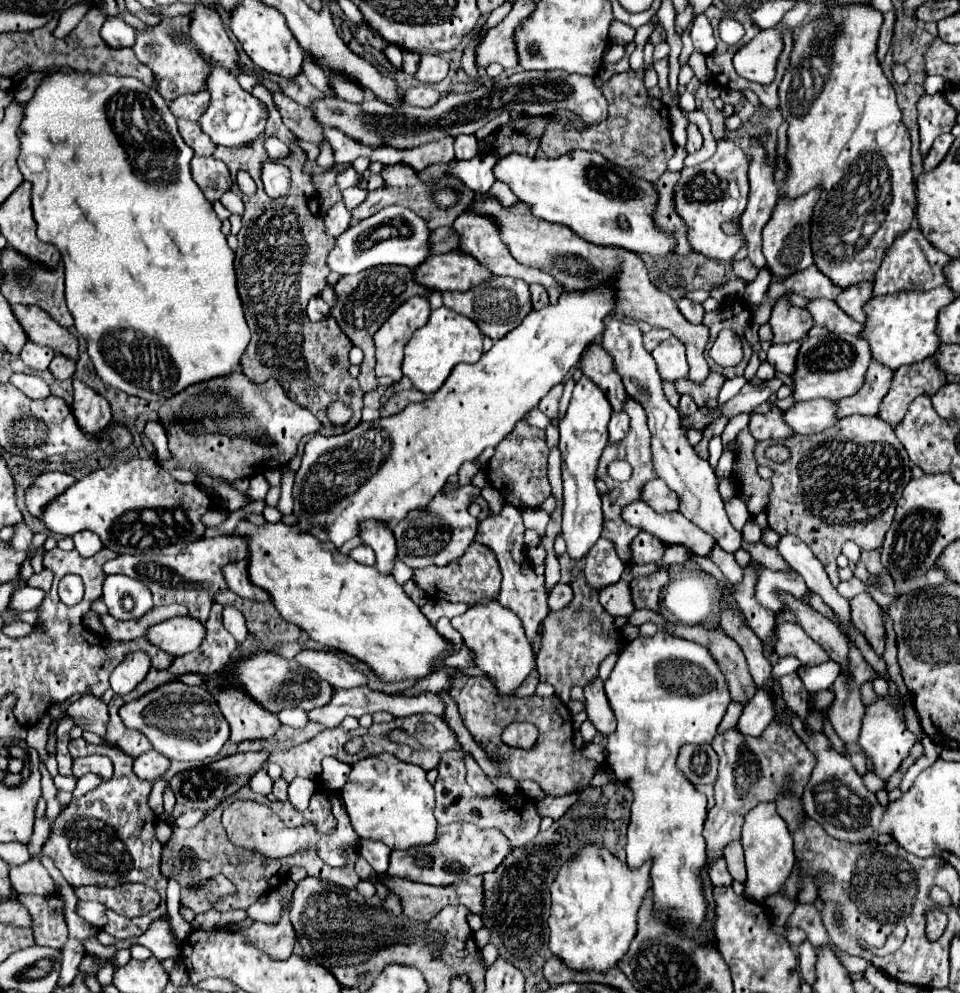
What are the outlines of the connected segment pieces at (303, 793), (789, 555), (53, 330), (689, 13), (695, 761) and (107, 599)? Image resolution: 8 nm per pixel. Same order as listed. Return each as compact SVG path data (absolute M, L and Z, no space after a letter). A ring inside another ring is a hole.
M295 778L291 784L289 784L289 802L299 808L299 810L305 810L309 806L309 798L315 794L317 790L317 784L315 780L309 780L309 778Z
M781 538L777 546L779 554L789 562L789 566L805 580L807 588L823 598L827 606L831 606L835 618L839 618L839 628L849 630L853 628L851 614L849 614L849 600L845 600L829 582L825 566L809 552L809 548L799 538Z
M13 306L13 314L17 316L19 324L25 328L31 342L49 346L61 356L69 356L71 360L77 360L77 338L67 330L61 328L45 310L37 306Z
M687 4L687 8L675 18L675 30L677 30L677 34L681 34L683 28L685 28L691 20L693 20L693 6Z
M687 744L679 752L677 766L697 786L697 784L715 784L717 762L719 756L711 748L711 744Z
M111 574L105 578L103 602L117 620L137 620L153 608L149 588L125 574Z

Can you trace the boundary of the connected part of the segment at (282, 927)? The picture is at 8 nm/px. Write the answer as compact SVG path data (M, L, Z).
M289 912L283 914L283 918L279 920L279 926L267 926L263 922L253 922L249 928L239 928L237 934L245 936L245 940L251 946L261 948L265 954L277 960L287 958L295 944L295 932L289 922Z

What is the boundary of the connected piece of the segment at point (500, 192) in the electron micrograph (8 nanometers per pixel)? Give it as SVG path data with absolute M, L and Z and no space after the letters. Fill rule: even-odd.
M498 180L494 182L487 193L477 195L475 199L478 201L483 201L489 196L496 197L501 205L506 208L512 207L519 202L518 198L513 194L510 188Z

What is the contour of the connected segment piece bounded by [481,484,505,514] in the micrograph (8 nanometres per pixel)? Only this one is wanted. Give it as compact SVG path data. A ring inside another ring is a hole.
M485 484L485 488L481 490L481 494L483 494L483 498L485 498L485 502L489 504L489 509L493 514L498 514L501 511L501 506L503 506L503 496L491 486L491 484Z

